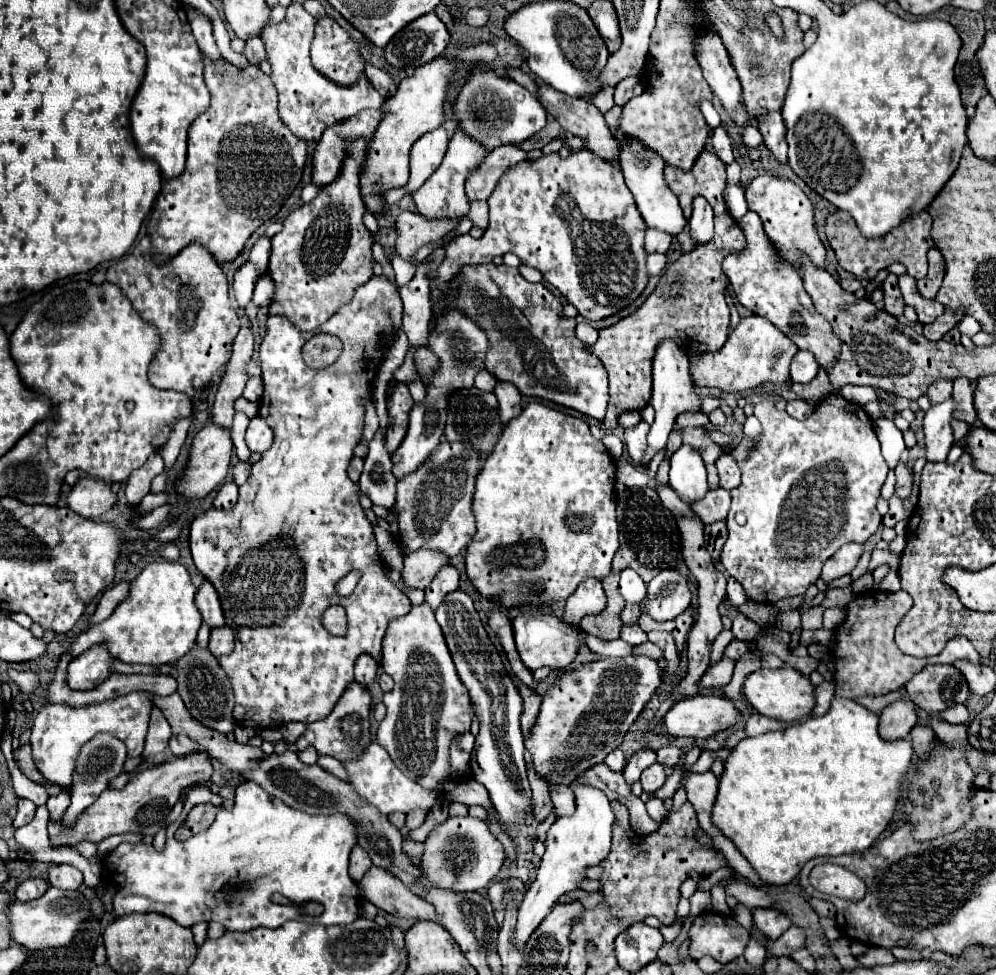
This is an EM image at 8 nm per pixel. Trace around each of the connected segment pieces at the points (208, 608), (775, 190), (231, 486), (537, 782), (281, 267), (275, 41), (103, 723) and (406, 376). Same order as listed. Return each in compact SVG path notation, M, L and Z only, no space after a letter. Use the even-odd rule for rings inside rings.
M204 579L204 583L198 587L196 591L196 607L200 609L204 621L210 625L210 627L216 627L216 625L224 625L224 613L222 613L222 607L220 607L220 599L218 599L218 593L216 589L212 587L210 581Z
M764 173L750 181L744 189L744 197L750 211L756 211L762 219L764 231L778 251L778 257L784 265L792 265L794 269L802 269L802 259L806 257L814 267L826 267L826 249L814 229L814 213L810 199L802 193L802 189L790 179L778 177L776 173Z
M224 483L214 499L216 509L230 509L236 505L238 499L238 485L236 483Z
M526 755L526 765L528 765L528 781L530 781L530 789L532 789L532 819L542 823L546 821L546 817L550 815L552 811L552 805L550 805L550 789L548 789L548 783L544 783L544 779L540 779L536 775L536 771L532 769L532 759L530 755Z
M364 137L352 141L346 149L348 155L342 161L340 175L324 185L316 199L292 211L284 219L282 231L272 237L268 275L274 279L276 291L270 315L288 317L300 331L316 331L372 277L374 239L362 221L366 209L358 185L364 147Z
M292 3L286 9L286 17L278 25L268 25L262 31L262 41L266 45L268 61L272 65L272 83L278 89L280 99L280 119L284 121L290 131L306 141L318 141L322 131L338 121L354 117L358 111L368 109L370 105L382 105L384 99L372 87L372 83L362 77L360 83L352 87L340 87L320 75L310 63L310 43L312 43L312 29L316 19L304 11L300 3Z
M134 691L128 695L122 695L114 701L104 701L100 705L90 707L64 707L64 705L46 705L40 709L40 713L34 719L30 745L32 745L32 757L38 767L38 771L46 777L50 785L70 787L72 785L72 771L74 761L80 751L80 747L92 739L96 733L112 733L128 747L128 757L140 757L144 749L144 739L148 731L148 719L150 719L152 703L148 699L148 693Z
M410 347L408 355L406 355L406 361L392 373L394 379L400 381L400 383L408 383L410 379L416 377L416 369L414 369L414 363L412 363L412 353L414 353L414 349L416 349L416 347Z

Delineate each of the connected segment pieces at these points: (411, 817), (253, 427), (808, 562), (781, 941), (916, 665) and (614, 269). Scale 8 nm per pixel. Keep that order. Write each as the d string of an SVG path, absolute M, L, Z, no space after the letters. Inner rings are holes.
M424 809L410 811L410 813L406 815L406 827L408 827L408 829L416 829L416 827L420 827L420 825L424 823L424 819L426 819L426 811L424 811Z
M254 417L246 429L246 443L252 453L264 453L272 445L274 433L262 417Z
M824 397L814 413L798 421L786 411L776 411L772 401L760 401L754 405L754 415L764 427L762 441L750 445L744 437L740 445L732 449L732 455L740 463L742 483L732 489L732 507L728 513L728 541L724 543L720 561L726 571L744 587L750 601L772 605L786 597L804 595L810 583L814 583L822 571L822 565L846 543L868 541L882 517L876 511L876 499L880 487L886 481L888 465L880 453L880 443L874 431L874 423L868 413L844 397Z
M792 925L788 931L784 931L776 941L768 943L768 955L772 957L788 957L792 951L804 947L804 931L796 925Z
M868 591L848 603L848 619L836 631L836 643L832 643L832 653L836 661L836 697L856 699L864 695L886 695L890 691L898 691L904 687L912 675L916 675L928 663L954 663L958 659L968 659L980 663L980 655L972 647L972 643L964 637L950 639L944 651L936 657L916 659L904 655L894 645L894 629L904 619L904 615L912 607L912 597L906 591L896 593L882 593L882 591Z
M590 149L574 151L566 159L562 159L558 153L542 155L536 161L526 159L522 163L512 165L502 175L500 183L496 185L496 189L488 199L488 205L490 205L490 225L480 239L474 239L470 235L460 235L452 239L446 247L446 257L434 277L430 277L428 261L424 261L418 265L414 279L408 285L400 287L400 297L404 303L404 331L410 343L422 347L428 343L428 333L432 323L432 301L428 287L432 287L432 281L436 287L442 287L452 277L456 277L464 265L487 264L496 255L504 255L508 251L516 253L524 265L538 269L544 275L544 279L550 285L554 285L570 305L578 309L578 315L582 315L588 321L600 321L610 315L616 315L632 301L636 301L644 291L648 283L648 273L646 273L648 253L644 249L644 231L648 227L640 217L640 211L634 203L634 195L624 183L622 171L612 161L600 159Z

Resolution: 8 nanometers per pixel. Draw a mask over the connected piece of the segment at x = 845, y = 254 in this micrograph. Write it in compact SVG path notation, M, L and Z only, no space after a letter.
M836 211L832 215L826 217L826 237L830 247L836 253L838 265L842 269L846 269L848 273L852 273L856 279L866 279L872 281L878 271L886 269L892 263L902 263L906 267L906 273L914 279L924 279L926 271L928 271L928 251L934 247L934 241L930 237L930 227L932 227L932 217L926 211L920 211L916 215L906 217L896 229L892 229L888 235L884 237L876 237L876 239L868 239L864 237L852 215L846 211Z

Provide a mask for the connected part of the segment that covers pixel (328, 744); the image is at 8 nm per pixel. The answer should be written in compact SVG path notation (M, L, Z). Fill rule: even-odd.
M356 681L350 683L326 719L306 725L306 731L298 737L296 747L300 751L306 747L314 747L318 755L330 755L340 761L352 761L360 757L372 741L370 739L370 705L372 705L370 691Z

